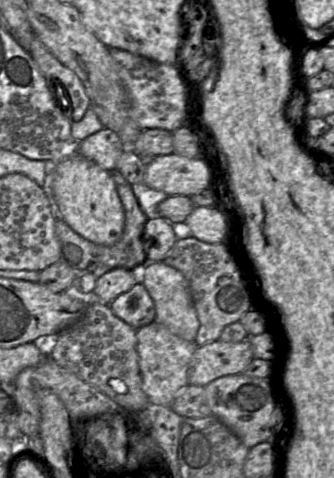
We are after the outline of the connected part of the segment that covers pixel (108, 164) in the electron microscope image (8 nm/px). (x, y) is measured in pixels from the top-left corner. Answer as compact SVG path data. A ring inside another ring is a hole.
M103 128L79 142L77 153L107 171L116 170L117 162L128 147L114 131Z

